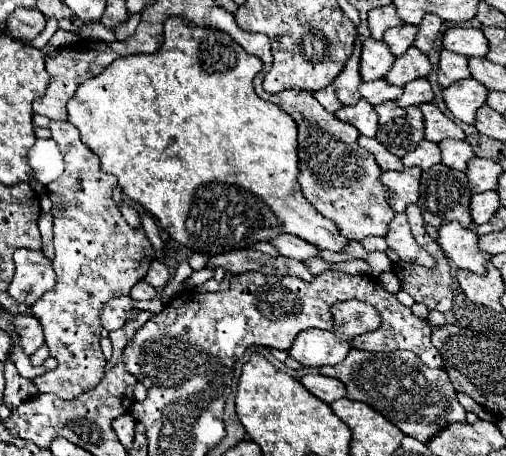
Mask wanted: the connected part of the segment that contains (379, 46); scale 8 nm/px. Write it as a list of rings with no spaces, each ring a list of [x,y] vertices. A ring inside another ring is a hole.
[[[364,38],[362,40],[362,62],[360,62],[360,74],[366,82],[370,80],[380,80],[384,74],[392,68],[392,62],[396,56],[392,50],[388,50],[384,40],[374,40],[374,38]]]

